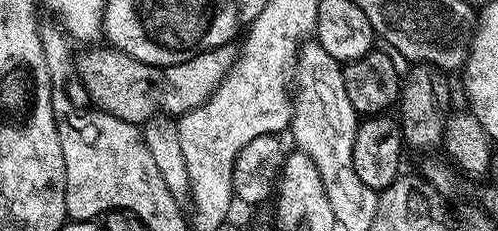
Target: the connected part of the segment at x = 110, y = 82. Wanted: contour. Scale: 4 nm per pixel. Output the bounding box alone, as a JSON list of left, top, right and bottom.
[79,42,239,125]

